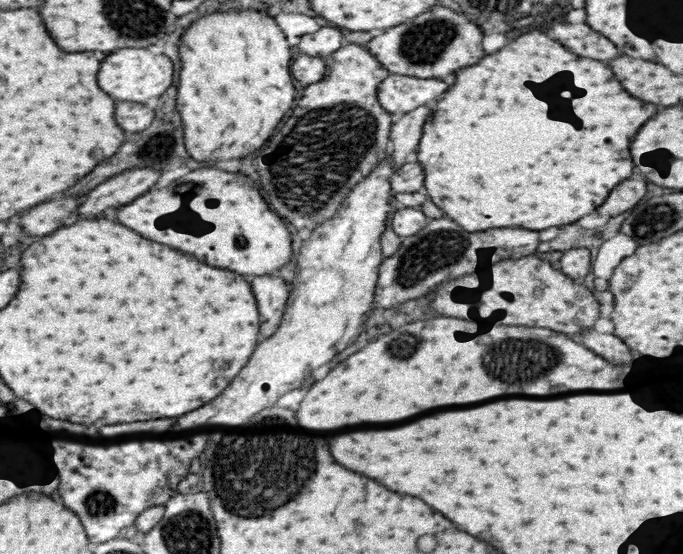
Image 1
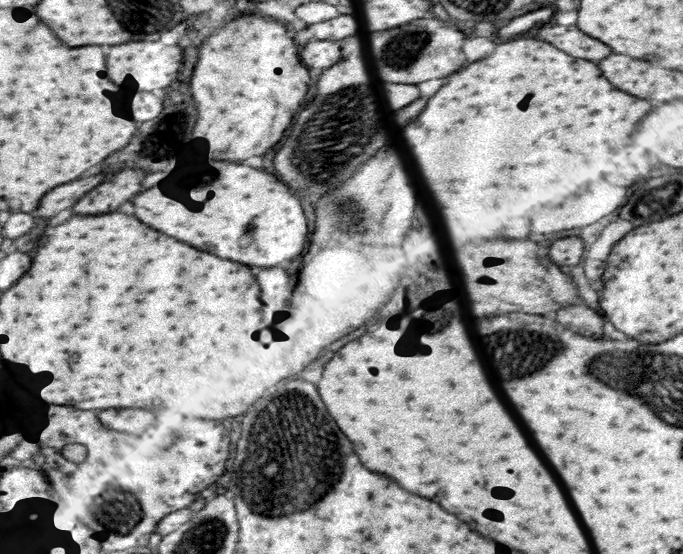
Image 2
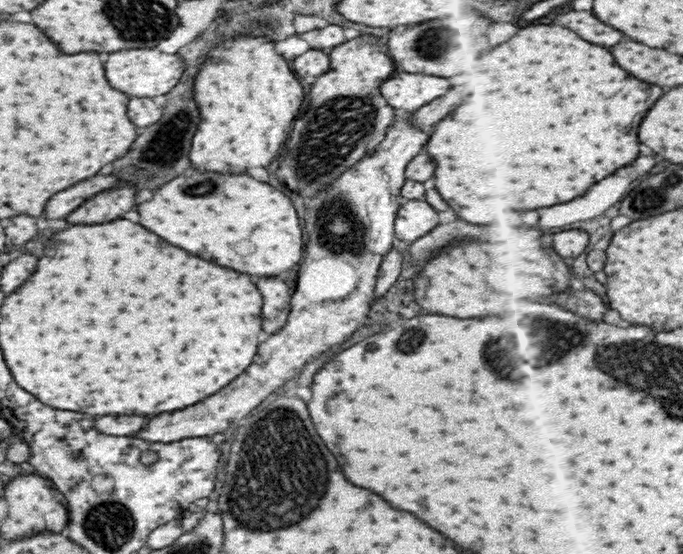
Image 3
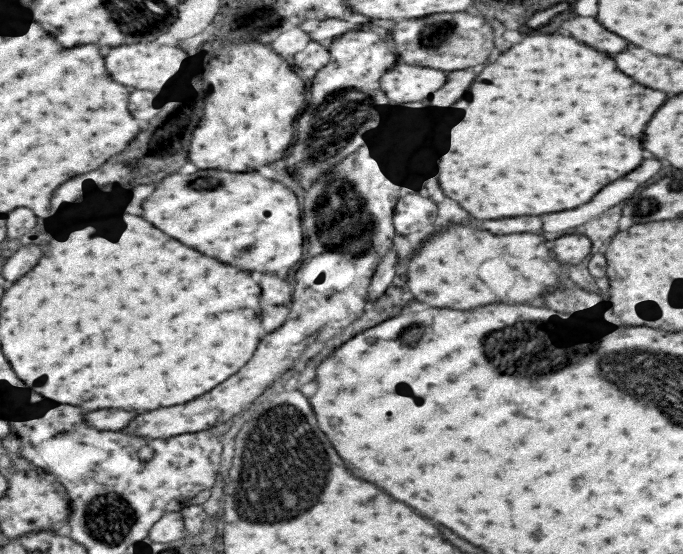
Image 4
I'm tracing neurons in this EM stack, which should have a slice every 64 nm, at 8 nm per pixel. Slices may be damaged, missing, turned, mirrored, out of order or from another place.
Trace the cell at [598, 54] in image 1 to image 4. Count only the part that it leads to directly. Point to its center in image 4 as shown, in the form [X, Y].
[586, 29]

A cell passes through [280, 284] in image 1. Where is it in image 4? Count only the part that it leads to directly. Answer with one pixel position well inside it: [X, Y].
[278, 297]

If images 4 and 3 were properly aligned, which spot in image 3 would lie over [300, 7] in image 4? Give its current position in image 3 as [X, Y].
[301, 13]

